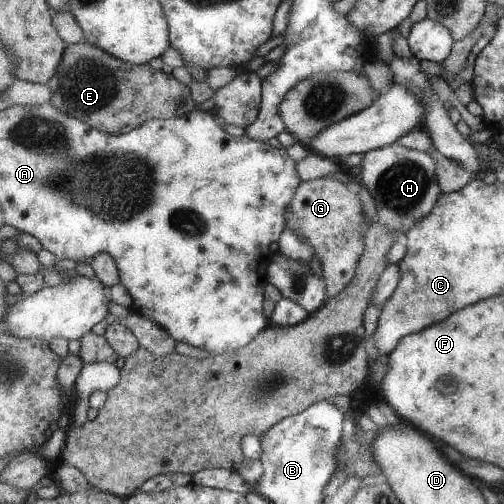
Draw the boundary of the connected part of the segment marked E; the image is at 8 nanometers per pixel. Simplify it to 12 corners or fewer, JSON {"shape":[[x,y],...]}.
{"shape":[[69,46],[50,101],[115,135],[196,106],[172,73]]}

